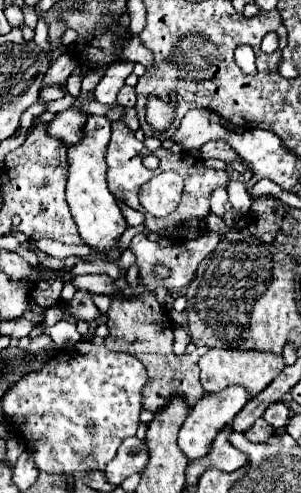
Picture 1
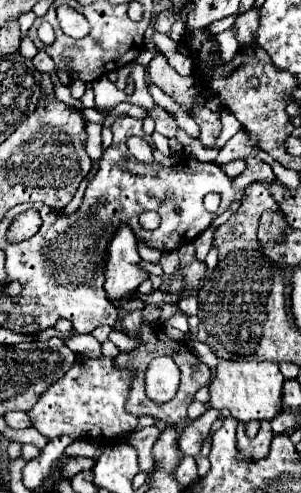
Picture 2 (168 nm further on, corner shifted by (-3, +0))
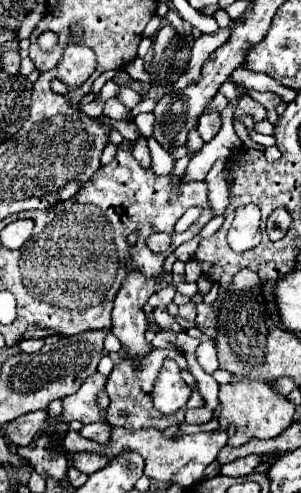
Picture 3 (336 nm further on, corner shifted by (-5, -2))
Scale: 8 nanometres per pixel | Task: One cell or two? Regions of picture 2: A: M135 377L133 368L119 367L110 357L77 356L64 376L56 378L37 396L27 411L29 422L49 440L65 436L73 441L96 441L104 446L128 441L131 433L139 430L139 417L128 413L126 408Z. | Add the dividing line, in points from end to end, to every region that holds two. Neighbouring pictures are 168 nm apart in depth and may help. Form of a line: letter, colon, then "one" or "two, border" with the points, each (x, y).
A: one

